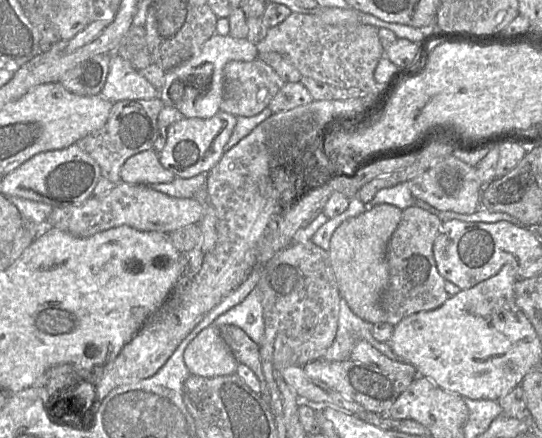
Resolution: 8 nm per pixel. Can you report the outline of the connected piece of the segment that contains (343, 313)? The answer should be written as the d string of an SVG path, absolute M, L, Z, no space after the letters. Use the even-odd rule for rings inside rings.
M342 297L339 304L339 318L338 318L338 330L333 344L328 348L326 353L321 358L329 362L350 360L350 354L353 347L360 341L365 340L370 343L375 349L381 352L386 357L393 360L401 360L392 351L389 343L382 343L377 341L372 334L373 324L364 321L356 316L348 306L346 300Z

